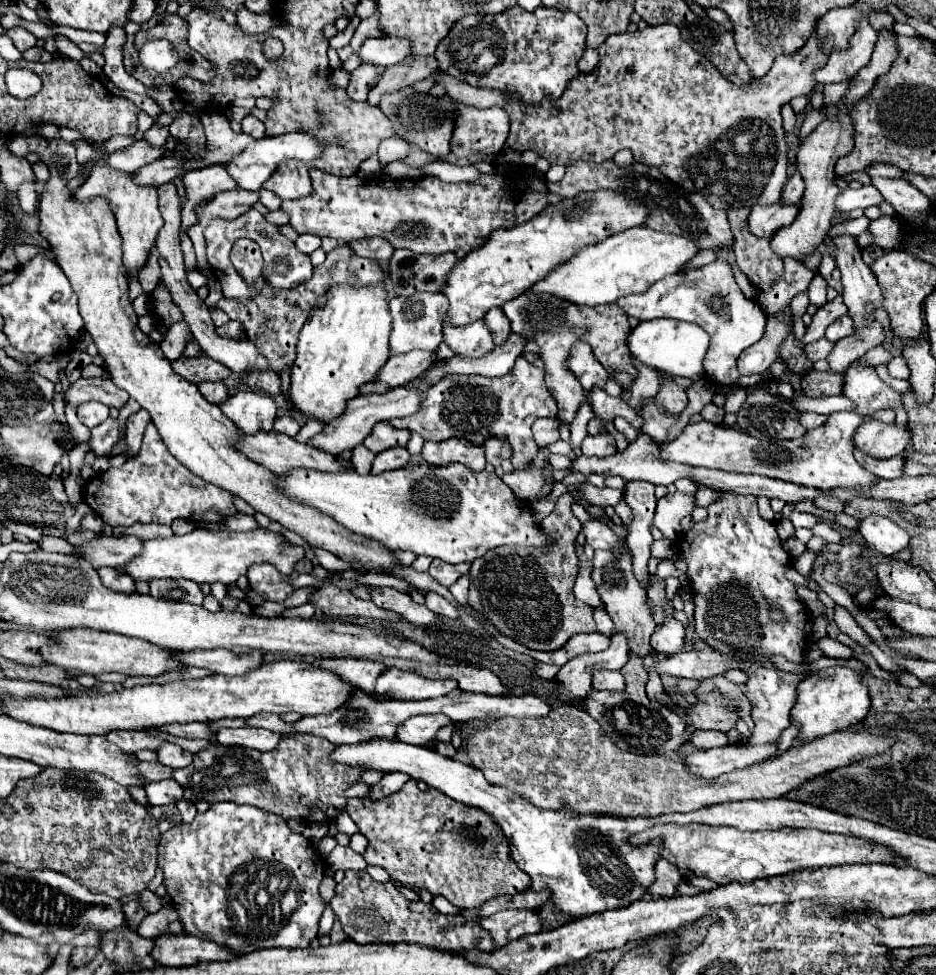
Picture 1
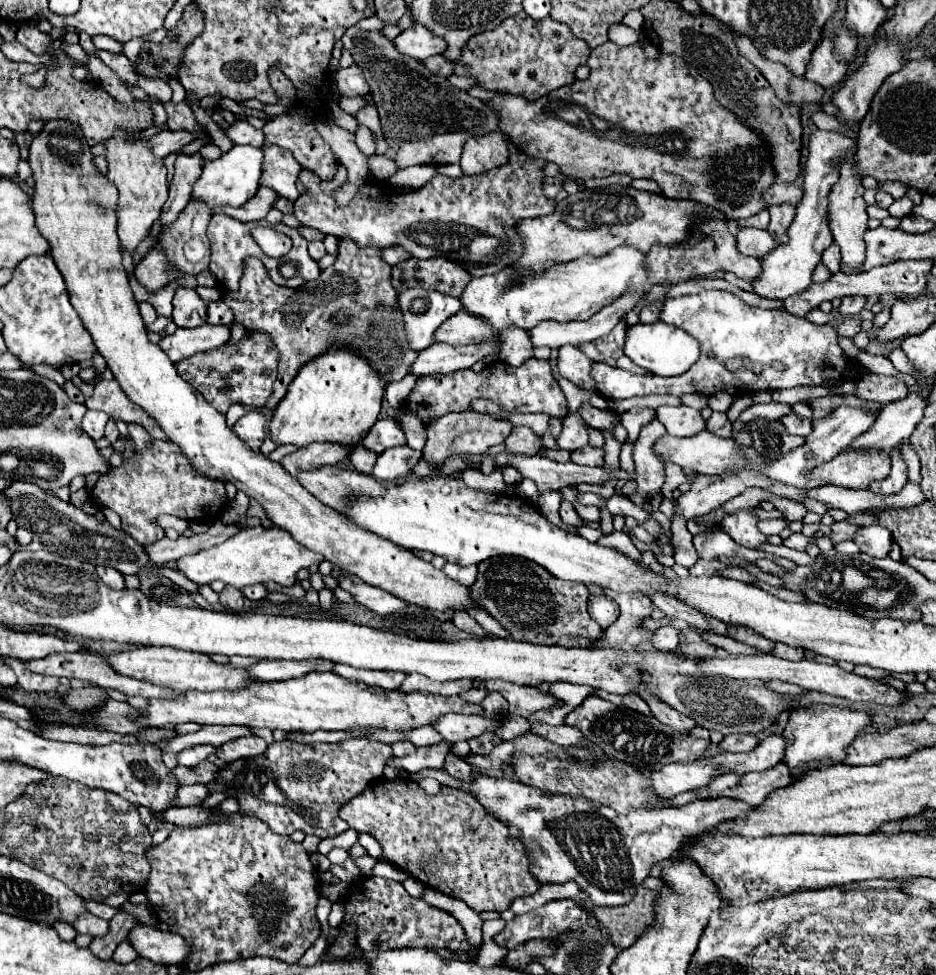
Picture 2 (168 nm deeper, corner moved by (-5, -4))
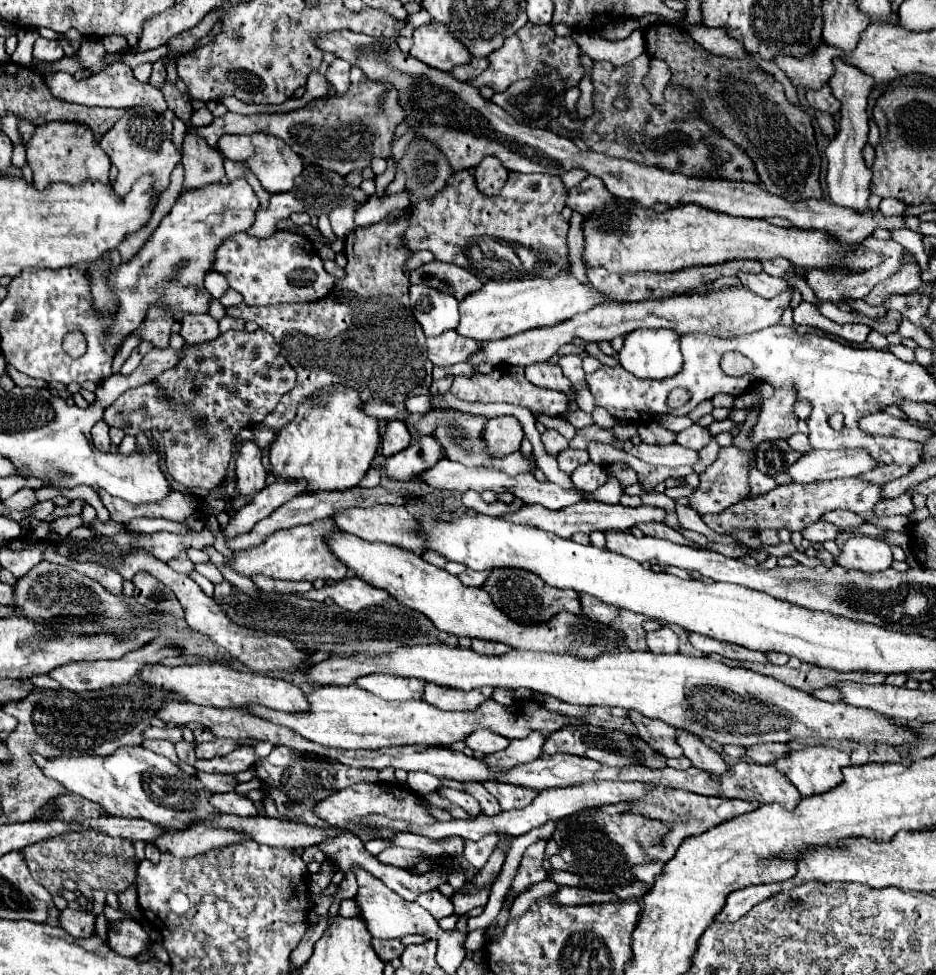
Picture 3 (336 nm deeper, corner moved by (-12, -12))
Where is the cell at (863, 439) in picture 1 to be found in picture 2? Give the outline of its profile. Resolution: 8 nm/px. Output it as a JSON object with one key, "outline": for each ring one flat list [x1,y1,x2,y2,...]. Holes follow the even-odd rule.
{"outline":[[847,451,815,467,809,479,819,479,823,483,847,489,867,489,871,481,881,481,891,471,891,459,887,453,875,455,869,451,867,455,859,451]]}

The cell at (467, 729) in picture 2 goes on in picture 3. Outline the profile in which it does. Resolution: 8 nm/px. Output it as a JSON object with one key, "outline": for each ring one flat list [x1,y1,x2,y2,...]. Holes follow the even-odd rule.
{"outline":[[474,731,474,735,468,735,464,739,466,747,482,753,496,753,508,747,508,739,502,739,502,735,494,735,492,731]]}

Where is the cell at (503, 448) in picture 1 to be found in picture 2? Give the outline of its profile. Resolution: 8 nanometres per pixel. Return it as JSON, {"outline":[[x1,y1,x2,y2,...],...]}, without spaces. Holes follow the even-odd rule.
{"outline":[[515,427,513,433,507,437,505,445,507,445,507,451,513,455,519,455,519,453,521,455,535,455,543,447,543,441,529,427]]}

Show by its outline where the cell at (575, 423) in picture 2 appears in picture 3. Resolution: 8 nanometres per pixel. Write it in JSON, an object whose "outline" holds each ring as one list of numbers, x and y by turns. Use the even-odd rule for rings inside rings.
{"outline":[[568,447,568,449,564,449,564,451,560,451,558,453,558,465,560,465,560,469,564,471,564,473,572,473,578,465,582,465,582,463,588,463,588,451,574,451,572,447]]}

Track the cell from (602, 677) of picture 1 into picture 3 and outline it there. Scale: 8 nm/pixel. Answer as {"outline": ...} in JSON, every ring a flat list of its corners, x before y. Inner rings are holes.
{"outline":[[628,711,630,721,636,725,638,733,642,735,642,739,654,747,656,751,660,751,666,757,682,757,682,749,676,743,676,729,658,721,658,719,650,719,646,715,638,715,638,711]]}

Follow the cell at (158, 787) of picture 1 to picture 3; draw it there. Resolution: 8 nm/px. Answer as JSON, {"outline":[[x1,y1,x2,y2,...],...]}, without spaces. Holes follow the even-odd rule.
{"outline":[[216,793,210,795,210,805,218,809,220,813,232,813,232,815,256,815,258,809,254,803,238,793]]}

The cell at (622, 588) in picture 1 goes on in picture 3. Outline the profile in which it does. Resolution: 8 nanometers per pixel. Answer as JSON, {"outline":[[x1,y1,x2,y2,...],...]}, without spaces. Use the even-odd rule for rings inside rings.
{"outline":[[678,729,678,745,684,749,684,755,692,761,692,765,702,771,708,771,712,775,722,775,728,769,724,759,714,749,706,747,702,739,694,737,692,733]]}

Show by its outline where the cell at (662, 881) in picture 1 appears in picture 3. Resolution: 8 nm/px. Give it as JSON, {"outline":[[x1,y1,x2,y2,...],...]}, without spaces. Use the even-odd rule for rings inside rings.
{"outline":[[654,861,654,863,648,863,648,865,638,865,632,869,632,873,636,875,636,879,640,881,646,881,648,885,654,883,654,879,658,877,658,873,662,873,664,869,664,863,662,861]]}

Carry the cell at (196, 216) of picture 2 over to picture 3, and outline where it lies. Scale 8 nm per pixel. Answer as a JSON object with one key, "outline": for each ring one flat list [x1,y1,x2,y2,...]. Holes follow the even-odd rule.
{"outline":[[150,307,142,327,140,327,140,335,142,339,150,341,154,347,164,349,168,347,168,339,170,339,170,327,174,325,174,317,170,309,162,309,162,307]]}

